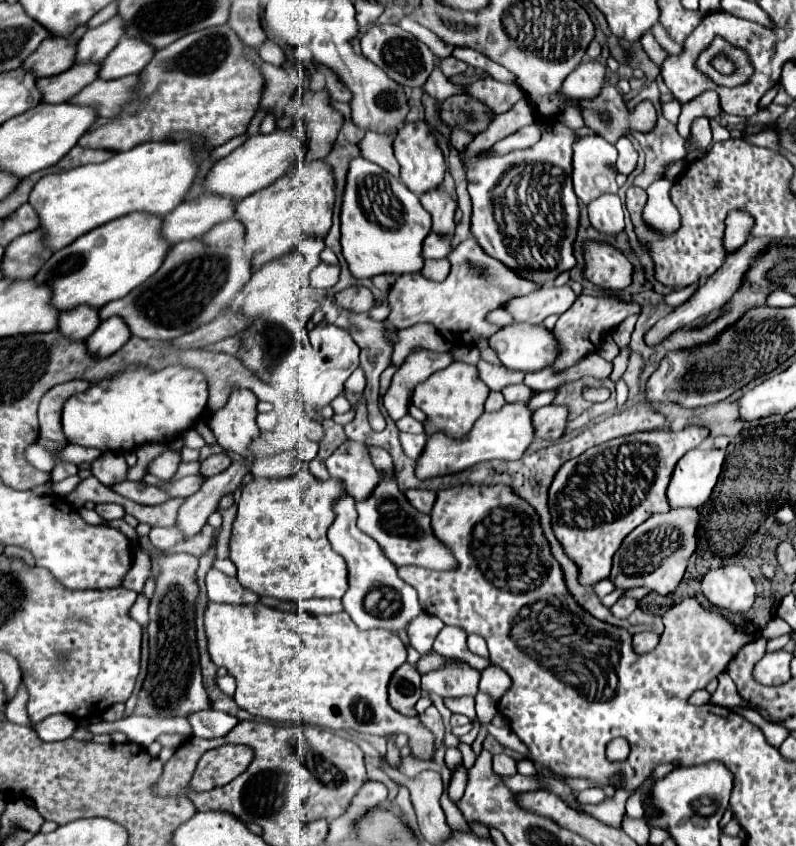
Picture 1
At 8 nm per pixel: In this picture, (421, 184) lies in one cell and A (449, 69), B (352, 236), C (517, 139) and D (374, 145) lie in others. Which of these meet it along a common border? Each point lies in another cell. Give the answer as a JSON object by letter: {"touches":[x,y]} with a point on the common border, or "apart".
{"A":"apart","B":{"touches":[408,188]},"C":"apart","D":{"touches":[395,157]}}

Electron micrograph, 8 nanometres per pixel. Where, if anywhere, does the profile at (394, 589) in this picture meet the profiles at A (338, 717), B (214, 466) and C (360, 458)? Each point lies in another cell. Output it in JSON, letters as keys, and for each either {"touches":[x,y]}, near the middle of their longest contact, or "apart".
{"A":{"touches":[367,629]},"B":"apart","C":{"touches":[351,496]}}

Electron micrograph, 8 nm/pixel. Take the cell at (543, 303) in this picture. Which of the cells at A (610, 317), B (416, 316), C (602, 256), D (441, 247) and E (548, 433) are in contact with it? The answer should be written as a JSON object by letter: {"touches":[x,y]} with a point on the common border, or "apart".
{"A":{"touches":[570,306]},"B":{"touches":[520,295]},"C":"apart","D":"apart","E":"apart"}

